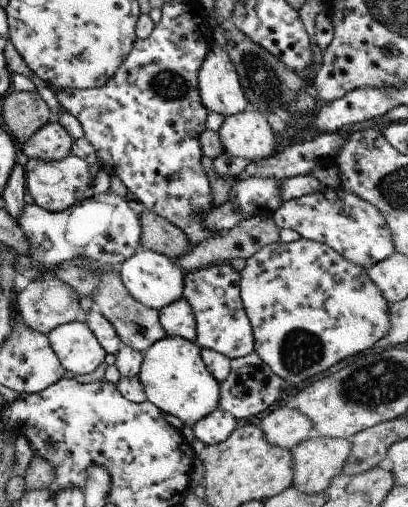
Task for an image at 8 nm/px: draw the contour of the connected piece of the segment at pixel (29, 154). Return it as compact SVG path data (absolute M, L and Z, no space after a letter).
M55 120L46 124L21 147L23 147L24 160L60 161L69 156L71 144L73 140L70 133L59 121Z

